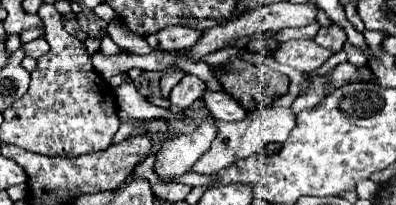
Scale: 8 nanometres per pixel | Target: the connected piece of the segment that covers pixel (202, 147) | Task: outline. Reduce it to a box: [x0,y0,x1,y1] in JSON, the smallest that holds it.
[154,116,216,182]

